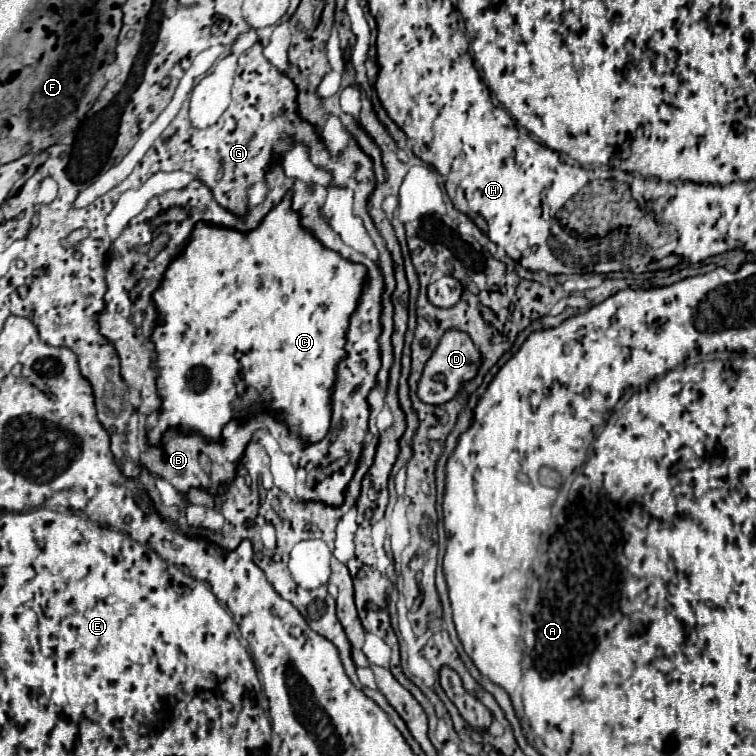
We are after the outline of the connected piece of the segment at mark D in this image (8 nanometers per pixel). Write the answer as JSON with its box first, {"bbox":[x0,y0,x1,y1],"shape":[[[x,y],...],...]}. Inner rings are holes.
{"bbox":[416,330,480,404],"shape":[[[448,330],[424,366],[424,372],[422,372],[422,378],[418,382],[418,390],[416,390],[418,398],[424,404],[444,404],[444,402],[452,400],[456,396],[460,384],[464,380],[470,380],[476,376],[478,364],[480,364],[480,352],[472,344],[470,336],[466,332],[460,332],[460,330]]]}

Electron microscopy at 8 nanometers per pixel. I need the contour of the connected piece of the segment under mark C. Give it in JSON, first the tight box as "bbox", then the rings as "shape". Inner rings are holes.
{"bbox":[148,194,366,444],"shape":[[[286,194],[286,198],[272,210],[268,212],[268,216],[260,222],[260,226],[248,234],[240,234],[236,230],[228,230],[228,228],[218,228],[218,226],[208,226],[208,224],[196,224],[190,244],[186,246],[186,250],[182,252],[180,258],[176,258],[166,274],[164,274],[164,282],[160,284],[160,288],[154,292],[154,304],[158,308],[160,318],[164,320],[162,326],[154,328],[152,340],[158,352],[158,392],[162,396],[162,406],[164,410],[158,414],[158,422],[154,428],[148,430],[148,440],[150,444],[158,444],[162,434],[168,430],[168,426],[174,428],[184,428],[184,430],[196,430],[206,438],[218,440],[222,434],[222,428],[226,422],[230,422],[232,418],[240,418],[240,414],[252,414],[260,408],[260,404],[268,404],[272,410],[284,410],[284,414],[280,414],[280,418],[286,420],[286,424],[290,426],[292,432],[298,432],[304,440],[308,442],[318,442],[326,436],[328,426],[330,426],[330,394],[332,394],[332,384],[336,380],[336,364],[346,356],[344,352],[344,334],[348,330],[348,318],[354,312],[360,292],[362,292],[362,284],[366,278],[366,266],[362,264],[354,264],[344,260],[338,252],[324,248],[310,232],[306,232],[300,222],[298,222],[298,214],[290,208],[290,194]]]}

